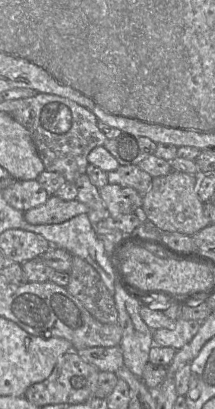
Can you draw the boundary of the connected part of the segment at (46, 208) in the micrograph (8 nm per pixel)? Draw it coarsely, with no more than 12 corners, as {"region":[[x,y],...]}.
{"region":[[51,195],[25,211],[33,225],[56,224],[87,212],[77,199]]}

